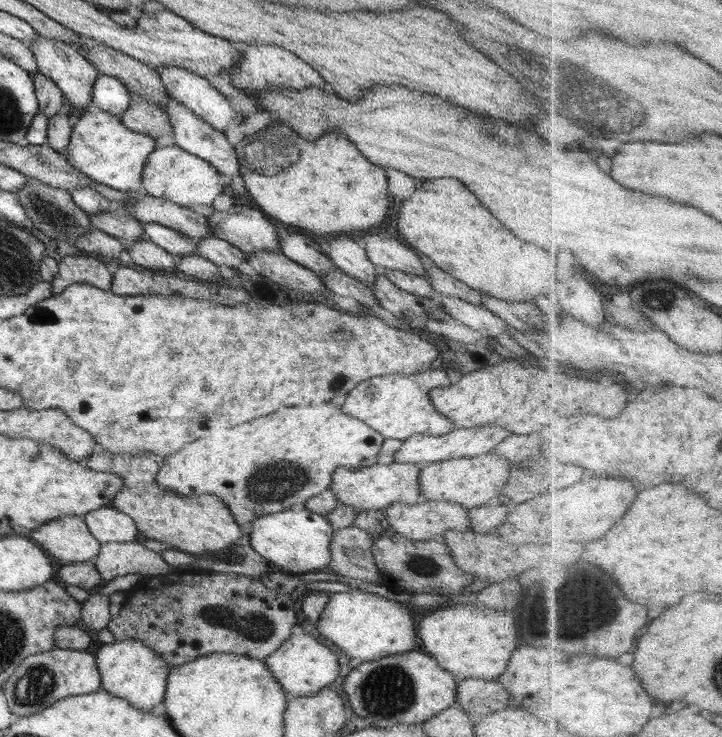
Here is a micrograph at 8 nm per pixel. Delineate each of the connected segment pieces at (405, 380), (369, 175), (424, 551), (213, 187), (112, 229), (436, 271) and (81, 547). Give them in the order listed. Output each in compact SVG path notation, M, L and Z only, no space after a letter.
M425 367L413 375L396 373L375 376L363 380L352 388L342 408L344 408L344 413L366 423L385 439L394 438L394 440L404 441L412 435L431 433L434 436L442 436L454 428L454 423L452 423L452 419L441 415L438 409L432 405L428 392L433 388L444 388L450 385L446 370L429 367Z
M268 124L236 144L240 176L258 208L270 218L312 234L360 235L384 220L390 200L386 170L376 166L338 130L309 142L286 124Z
M395 533L394 536L383 535L373 544L371 552L374 562L379 567L379 573L390 576L394 590L404 590L414 593L428 593L432 595L461 594L468 588L474 577L460 569L450 555L448 545L441 537L425 541L413 541Z
M175 145L155 149L142 168L142 177L147 195L164 198L190 208L197 204L205 208L212 206L216 196L222 194L226 182L208 161Z
M113 206L111 210L90 215L89 220L98 230L102 230L125 244L146 238L142 223L124 207Z
M419 254L418 256L424 268L426 268L426 272L428 272L427 279L435 290L436 295L456 297L476 306L484 307L480 292L454 278L450 273L438 268L428 256L424 254Z
M83 515L48 521L32 530L28 538L64 566L96 559L103 545L90 533Z

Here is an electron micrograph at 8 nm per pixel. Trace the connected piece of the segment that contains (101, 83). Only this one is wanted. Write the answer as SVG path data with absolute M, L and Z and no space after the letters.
M100 74L92 87L92 107L114 116L121 116L130 105L131 92L117 78Z

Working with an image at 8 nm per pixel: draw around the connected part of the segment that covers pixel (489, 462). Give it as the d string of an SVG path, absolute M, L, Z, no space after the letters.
M494 452L475 457L428 463L422 466L420 474L418 474L420 493L425 500L444 500L460 504L468 510L481 507L495 501L506 489L512 467L513 465L508 459Z

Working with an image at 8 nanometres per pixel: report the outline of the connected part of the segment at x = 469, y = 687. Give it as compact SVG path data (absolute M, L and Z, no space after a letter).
M466 679L456 688L457 704L475 719L512 705L508 689L495 679Z

